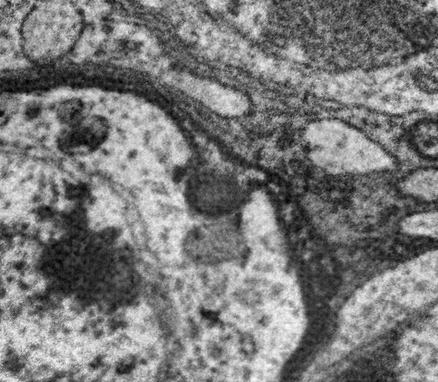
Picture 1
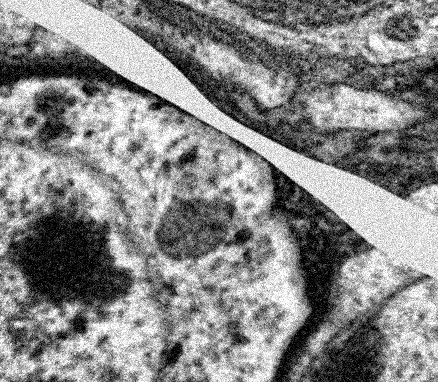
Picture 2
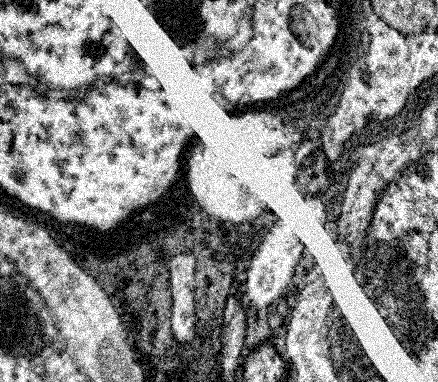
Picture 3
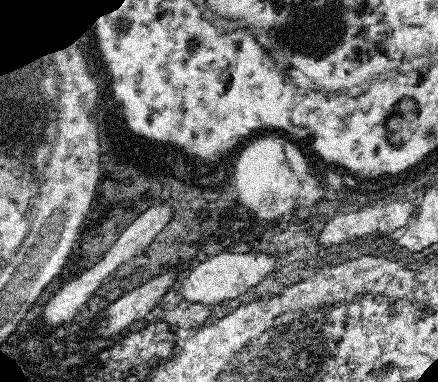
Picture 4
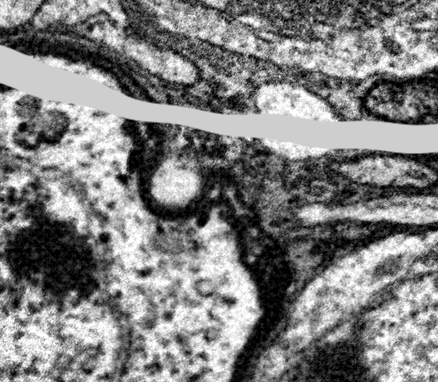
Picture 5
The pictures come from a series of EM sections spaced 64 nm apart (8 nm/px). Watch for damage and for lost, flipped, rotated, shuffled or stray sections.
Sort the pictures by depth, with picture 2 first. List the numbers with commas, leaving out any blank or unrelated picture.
2, 1, 5, 4, 3

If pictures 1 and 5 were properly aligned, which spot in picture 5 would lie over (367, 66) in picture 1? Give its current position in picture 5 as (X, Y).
(328, 31)

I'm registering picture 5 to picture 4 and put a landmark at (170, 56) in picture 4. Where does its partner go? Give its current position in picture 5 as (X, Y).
(174, 328)

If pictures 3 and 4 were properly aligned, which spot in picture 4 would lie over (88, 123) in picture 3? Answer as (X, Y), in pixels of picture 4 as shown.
(209, 41)

